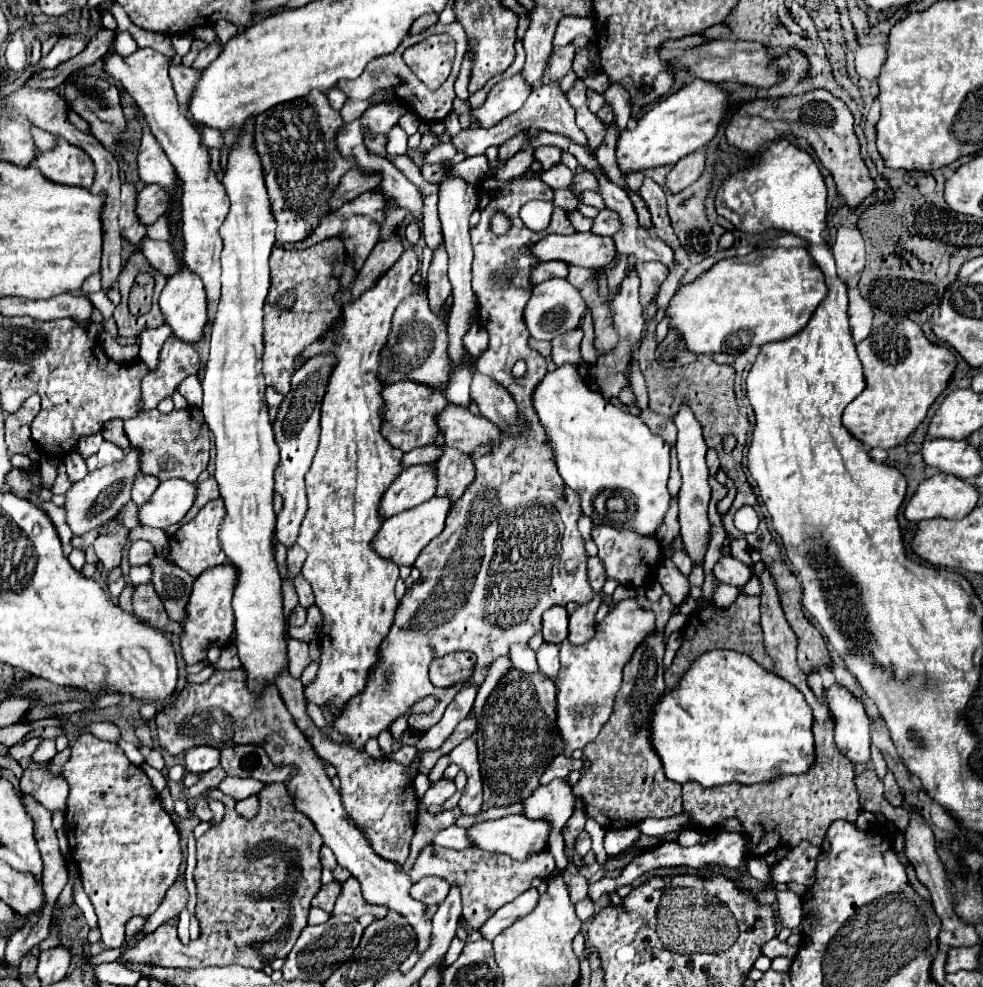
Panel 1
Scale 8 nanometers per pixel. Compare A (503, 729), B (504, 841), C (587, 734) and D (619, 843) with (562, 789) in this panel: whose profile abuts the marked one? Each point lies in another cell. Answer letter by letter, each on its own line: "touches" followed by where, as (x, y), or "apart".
A: touches (531, 793)
B: touches (545, 820)
C: apart
D: apart

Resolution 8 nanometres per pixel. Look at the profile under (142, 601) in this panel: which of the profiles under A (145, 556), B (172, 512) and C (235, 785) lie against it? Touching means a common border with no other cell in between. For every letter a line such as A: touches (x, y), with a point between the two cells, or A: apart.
A: apart
B: apart
C: apart

